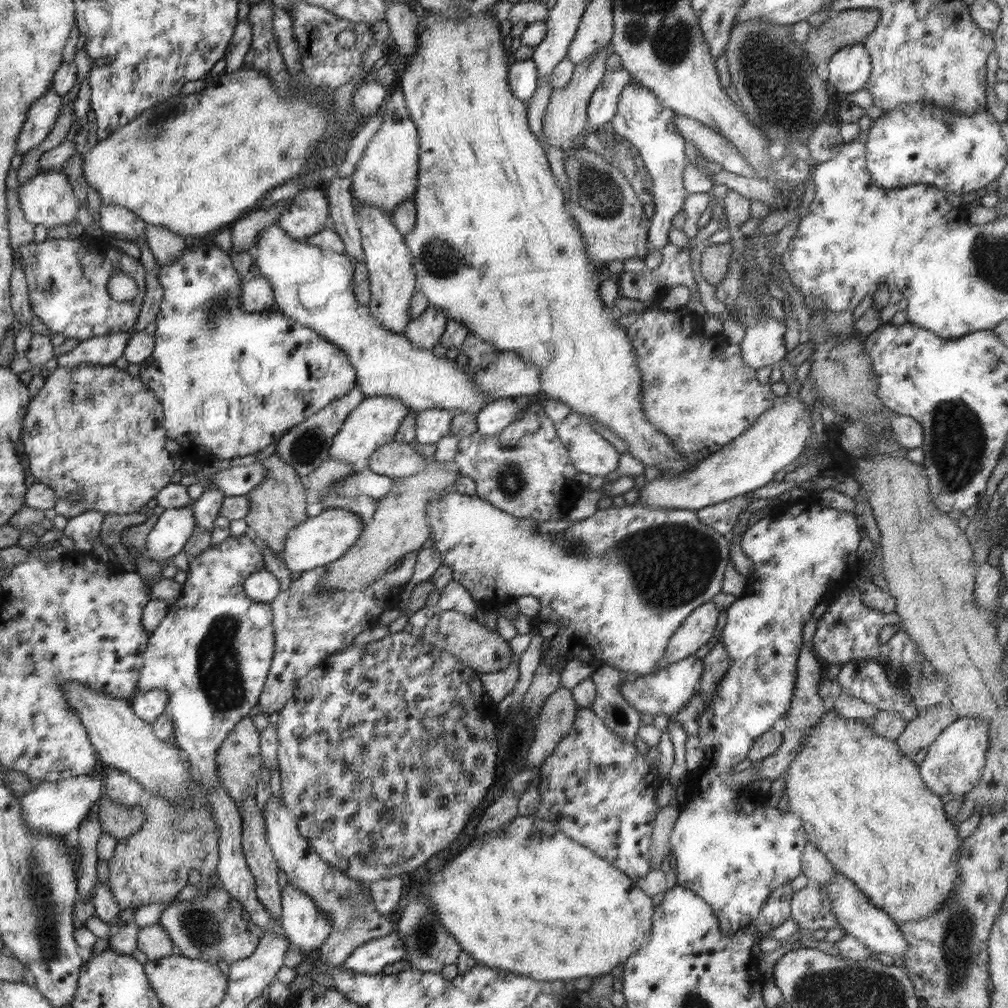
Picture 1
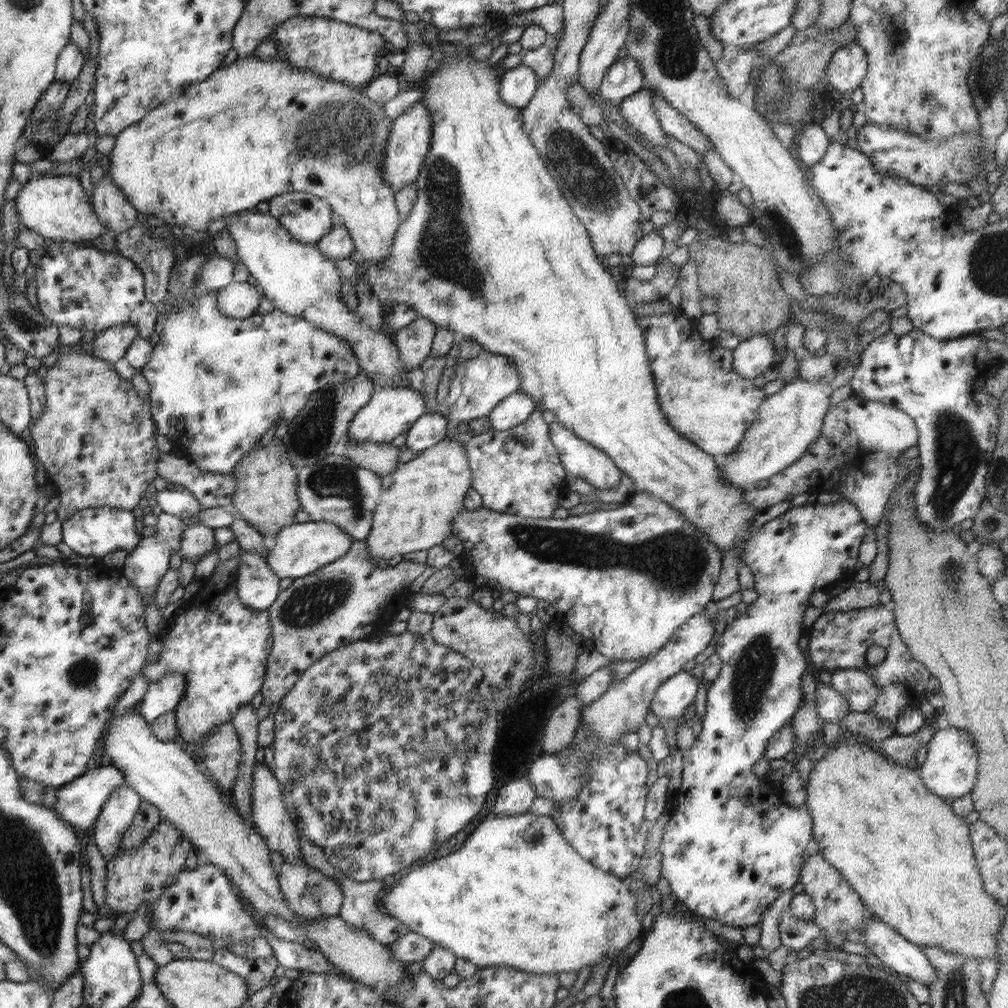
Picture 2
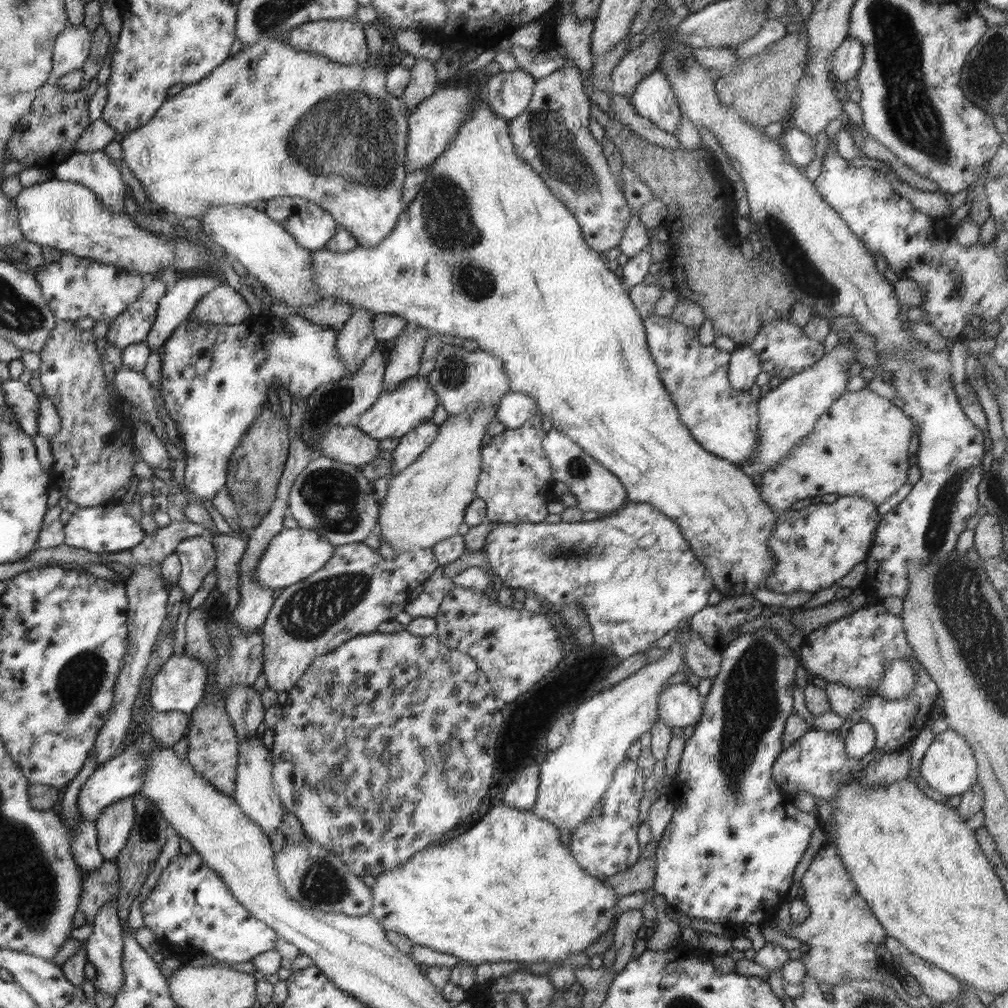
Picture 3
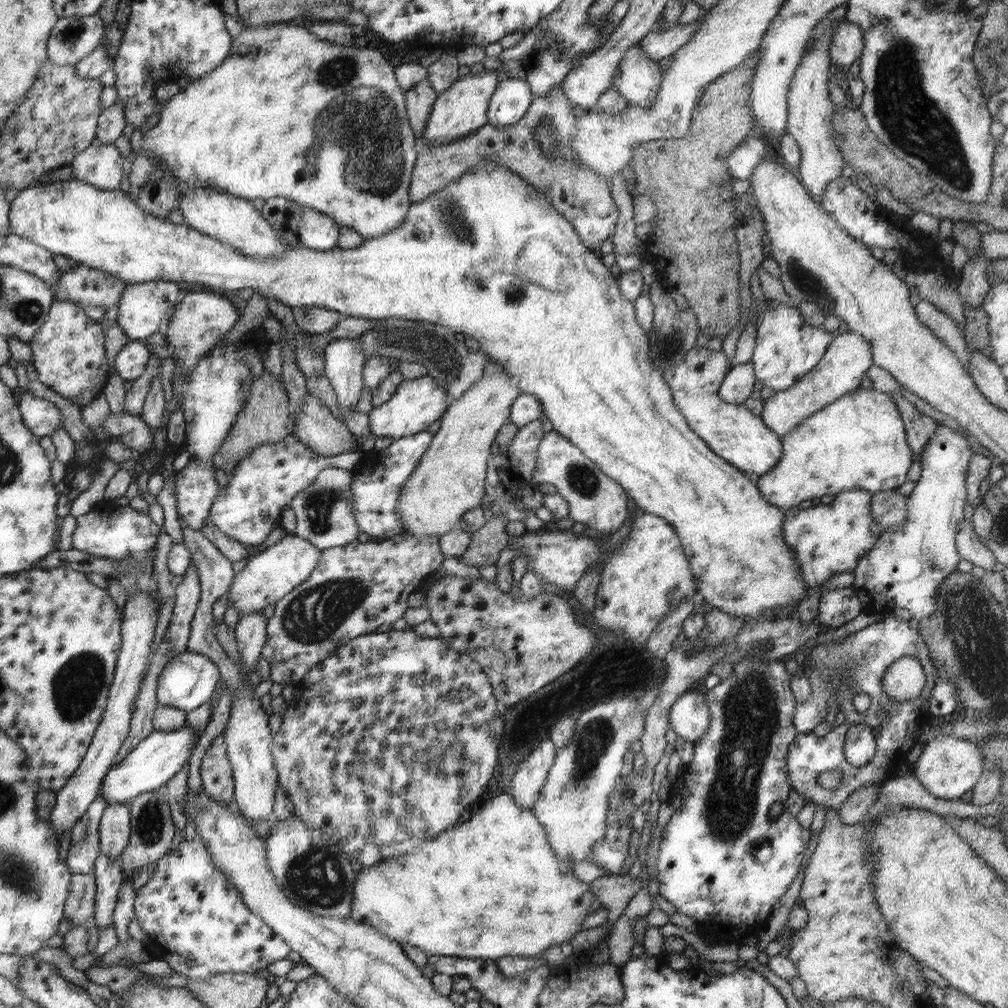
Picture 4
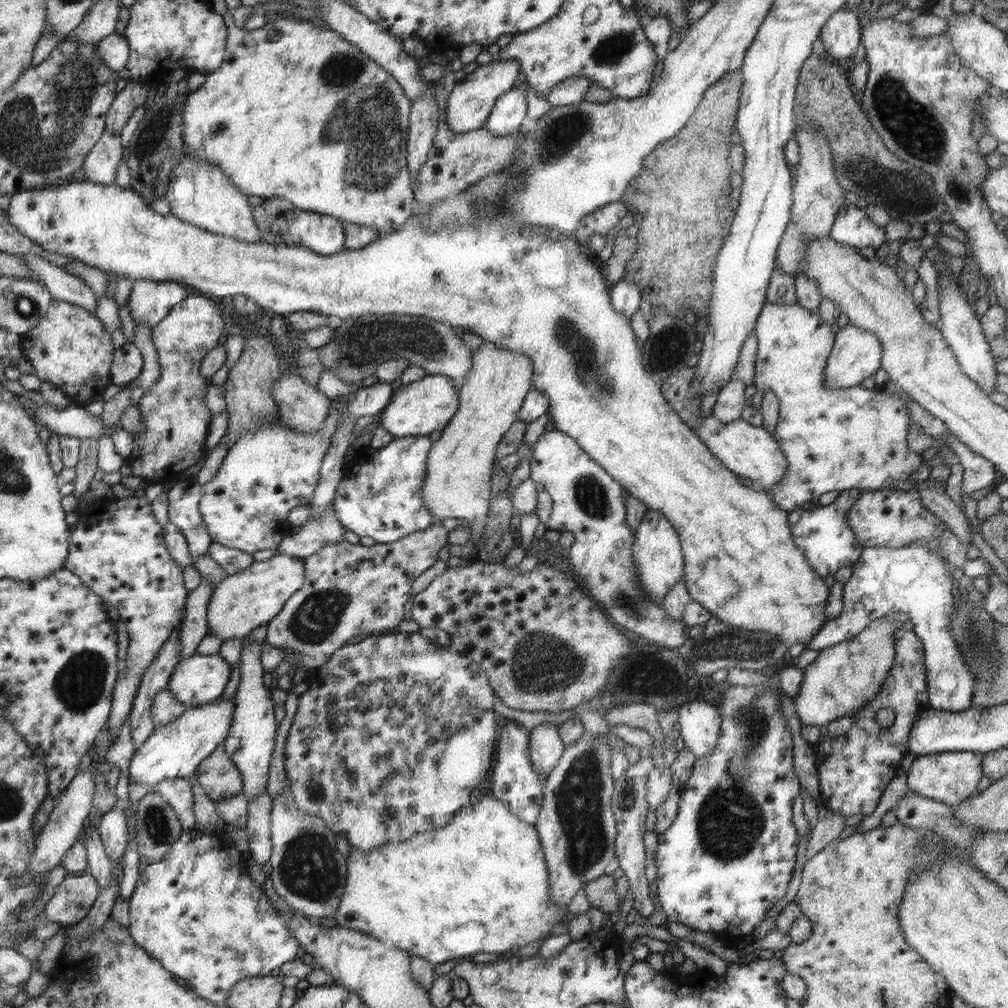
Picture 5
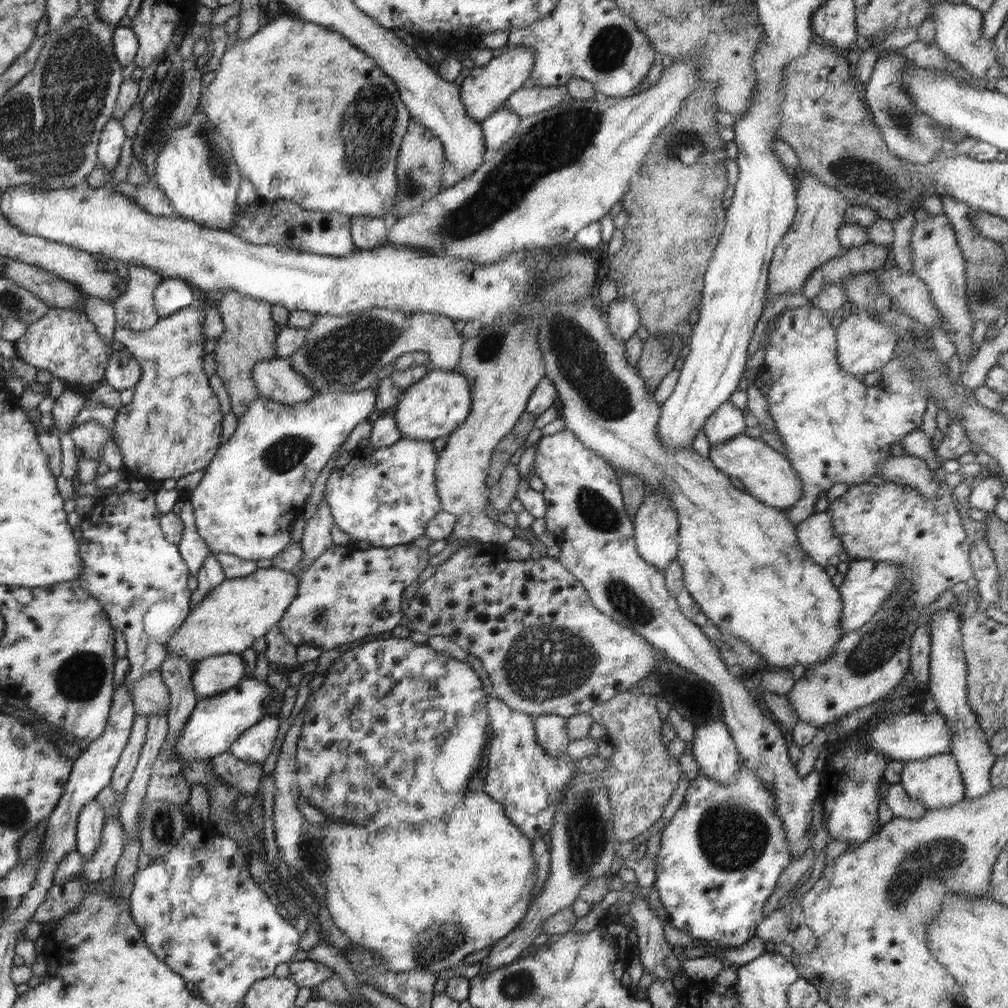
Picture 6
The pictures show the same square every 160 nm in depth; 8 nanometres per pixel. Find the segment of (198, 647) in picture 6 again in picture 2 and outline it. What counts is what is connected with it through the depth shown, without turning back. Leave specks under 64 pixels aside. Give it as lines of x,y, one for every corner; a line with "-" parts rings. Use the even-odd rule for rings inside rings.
304,522
303,524
292,524
285,527
272,540
267,563
279,577
302,578
338,561
339,558
347,556
353,538
342,527
330,524
330,522

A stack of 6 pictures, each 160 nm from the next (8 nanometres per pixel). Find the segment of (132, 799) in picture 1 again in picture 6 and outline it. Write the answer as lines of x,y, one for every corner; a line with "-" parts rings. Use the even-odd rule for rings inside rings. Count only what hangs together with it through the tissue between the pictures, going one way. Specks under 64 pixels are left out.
107,817
101,830
100,847
96,849
92,859
84,860
82,874
79,874
78,879
85,876
90,882
99,882
114,874
116,862
123,857
125,830
122,827
119,819

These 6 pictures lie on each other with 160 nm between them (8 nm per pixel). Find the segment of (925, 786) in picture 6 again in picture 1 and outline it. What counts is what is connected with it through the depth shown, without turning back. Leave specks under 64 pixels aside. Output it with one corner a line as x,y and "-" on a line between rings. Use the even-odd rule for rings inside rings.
959,718
928,746
926,758
919,765
920,777
926,787
938,797
948,794
964,796
978,786
987,762
988,747
988,722
976,718

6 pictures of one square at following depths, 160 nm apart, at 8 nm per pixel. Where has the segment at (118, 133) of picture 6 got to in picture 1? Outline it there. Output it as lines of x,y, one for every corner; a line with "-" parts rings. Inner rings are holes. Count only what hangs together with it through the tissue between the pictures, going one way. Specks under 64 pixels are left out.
102,204
100,226
106,233
120,234
126,240
142,240
146,237
146,225
141,218
122,206

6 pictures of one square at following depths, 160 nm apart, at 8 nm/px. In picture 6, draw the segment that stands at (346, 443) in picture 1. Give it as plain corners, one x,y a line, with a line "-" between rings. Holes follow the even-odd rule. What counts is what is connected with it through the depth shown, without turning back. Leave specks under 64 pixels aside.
429,369
420,382
402,393
394,420
402,437
432,442
440,436
449,435
465,421
471,400
470,386
461,373

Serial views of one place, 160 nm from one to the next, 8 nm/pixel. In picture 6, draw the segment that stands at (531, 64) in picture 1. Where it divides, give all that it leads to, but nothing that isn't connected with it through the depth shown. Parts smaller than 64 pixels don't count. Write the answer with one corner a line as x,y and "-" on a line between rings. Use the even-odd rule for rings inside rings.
500,107
481,123
481,129
485,138
485,147
488,150
497,151
513,134
516,134
521,123
518,116
508,107

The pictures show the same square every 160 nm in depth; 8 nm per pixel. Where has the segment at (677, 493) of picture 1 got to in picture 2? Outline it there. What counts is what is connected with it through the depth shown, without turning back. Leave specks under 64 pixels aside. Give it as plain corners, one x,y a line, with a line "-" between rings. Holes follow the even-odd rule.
798,377
788,380
777,393
768,395
759,406
759,418
748,427
740,444
733,450
732,454
720,456
719,471
723,480
727,480
731,486
746,490
755,486
756,482
769,480
770,477
792,466
808,450
812,442
820,436
824,417
830,408
830,392
832,390
828,381
812,383

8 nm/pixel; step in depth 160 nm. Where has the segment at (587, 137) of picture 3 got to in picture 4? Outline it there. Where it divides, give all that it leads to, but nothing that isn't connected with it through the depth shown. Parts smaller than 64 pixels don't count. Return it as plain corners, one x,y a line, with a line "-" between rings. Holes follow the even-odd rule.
561,85
552,87
548,94
536,95
527,113
516,124
496,126
486,123
462,139
444,144
419,145
418,160
411,174
411,202
423,201
480,163
494,161
541,190
552,206
572,223
581,242
590,250
598,250
600,244
614,235
619,210
606,179
575,163
571,136
576,132
577,119
574,104
564,94

